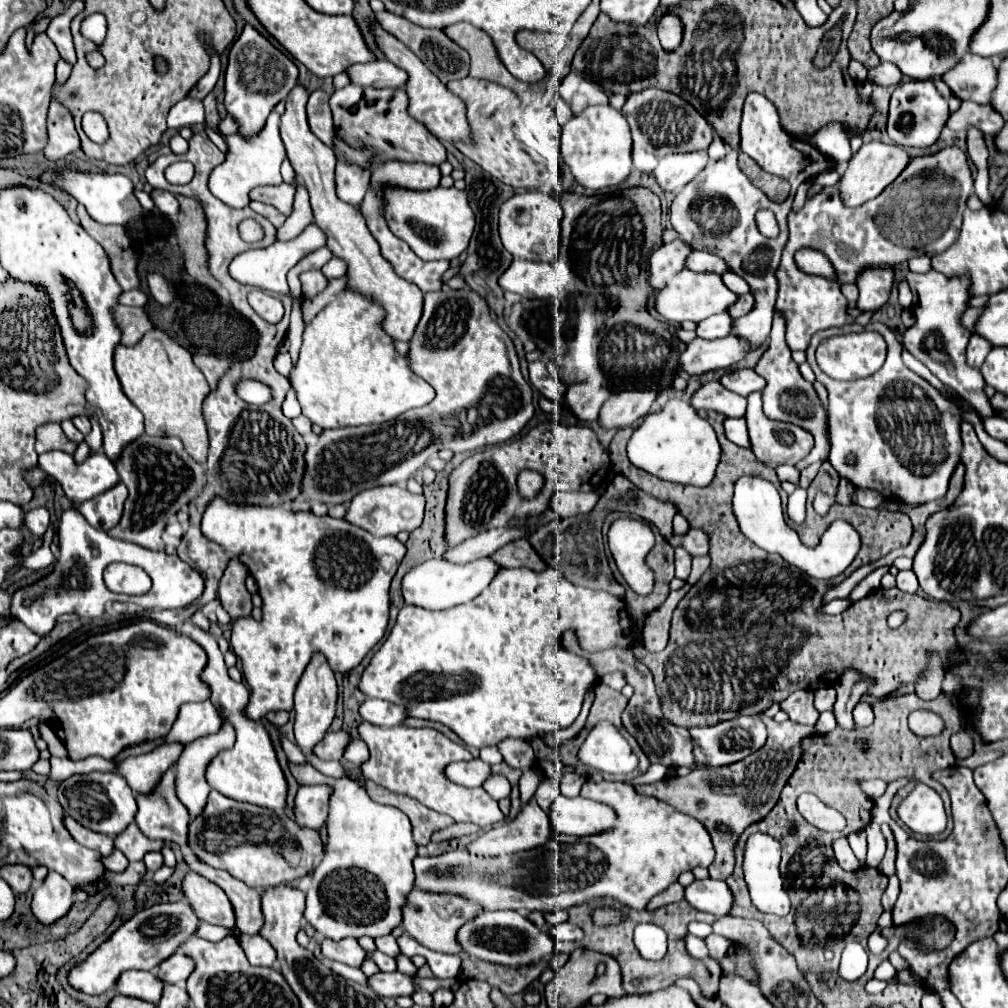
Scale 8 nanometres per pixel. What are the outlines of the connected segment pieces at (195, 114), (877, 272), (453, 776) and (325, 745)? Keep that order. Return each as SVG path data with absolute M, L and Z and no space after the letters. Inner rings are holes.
M185 98L175 104L175 108L169 112L169 128L183 128L183 126L195 126L205 122L203 102L197 98Z
M889 266L863 270L861 276L857 278L857 286L859 286L857 308L863 312L881 308L889 298L893 280L895 280L895 274L893 274L893 268Z
M477 758L469 762L453 762L445 772L449 774L449 780L467 788L475 788L483 786L483 782L491 776L491 766Z
M345 730L327 732L321 744L317 744L315 752L317 756L321 756L321 760L341 760L349 742L351 742L351 736Z

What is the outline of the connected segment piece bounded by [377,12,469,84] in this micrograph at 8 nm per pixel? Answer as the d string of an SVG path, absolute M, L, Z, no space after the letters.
M379 12L377 14L379 24L383 26L383 30L387 30L389 34L393 34L397 40L401 40L413 54L419 56L419 60L443 82L451 82L451 80L461 80L469 74L469 54L467 50L463 50L461 46L457 46L443 30L437 28L423 28L417 24L411 24L409 20L395 16L391 12Z

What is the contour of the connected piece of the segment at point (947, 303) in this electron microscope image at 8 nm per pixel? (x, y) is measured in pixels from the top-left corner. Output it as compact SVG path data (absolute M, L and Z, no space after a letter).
M927 272L927 274L907 274L907 282L913 290L913 304L911 312L915 316L915 324L903 332L905 348L921 360L943 384L955 390L961 398L965 398L981 418L993 416L993 406L985 394L985 380L979 368L973 368L965 360L965 348L971 338L971 332L961 324L961 316L967 310L971 300L969 292L969 276L945 276L941 272Z

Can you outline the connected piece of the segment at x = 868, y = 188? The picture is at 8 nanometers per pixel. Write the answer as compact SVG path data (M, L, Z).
M871 141L863 144L851 156L849 166L847 166L847 170L843 172L843 176L841 176L839 184L837 184L843 204L849 206L849 208L857 208L857 206L863 206L865 202L869 202L873 198L877 198L883 192L883 188L887 188L903 172L907 162L909 162L909 156L899 146L889 146L889 144L883 144L880 141Z

